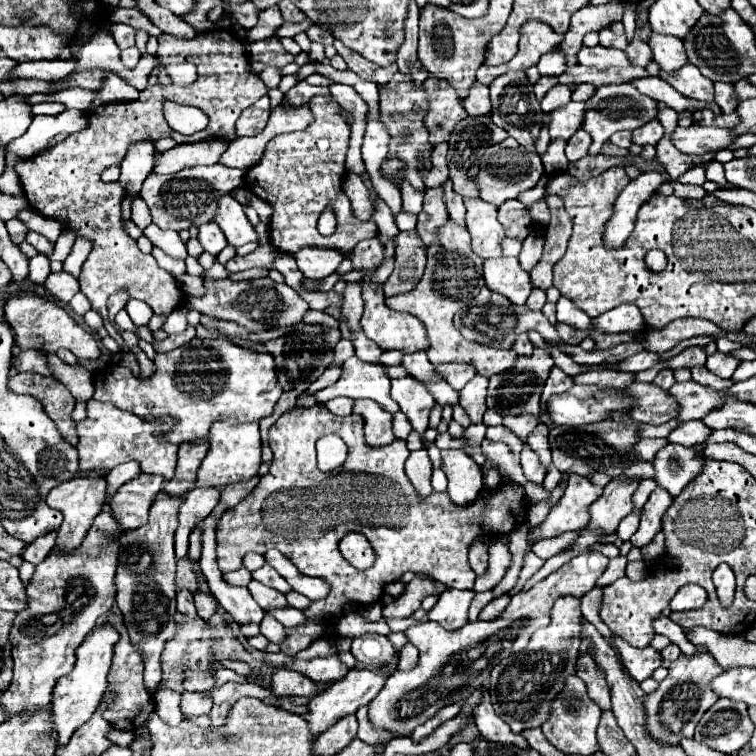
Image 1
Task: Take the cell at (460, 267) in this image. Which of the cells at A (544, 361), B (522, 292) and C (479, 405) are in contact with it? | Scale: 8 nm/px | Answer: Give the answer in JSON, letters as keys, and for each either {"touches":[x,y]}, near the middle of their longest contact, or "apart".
{"A":{"touches":[505,370]},"B":{"touches":[482,273]},"C":{"touches":[483,375]}}

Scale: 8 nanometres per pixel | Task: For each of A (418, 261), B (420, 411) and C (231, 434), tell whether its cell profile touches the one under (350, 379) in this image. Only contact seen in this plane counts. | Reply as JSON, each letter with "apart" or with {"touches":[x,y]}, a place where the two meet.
{"A":"apart","B":{"touches":[389,391]},"C":"apart"}

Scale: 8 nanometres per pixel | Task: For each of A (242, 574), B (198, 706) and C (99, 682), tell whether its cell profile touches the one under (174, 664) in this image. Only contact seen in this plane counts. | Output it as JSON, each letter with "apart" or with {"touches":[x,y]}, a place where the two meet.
{"A":"apart","B":{"touches":[195,691]},"C":"apart"}

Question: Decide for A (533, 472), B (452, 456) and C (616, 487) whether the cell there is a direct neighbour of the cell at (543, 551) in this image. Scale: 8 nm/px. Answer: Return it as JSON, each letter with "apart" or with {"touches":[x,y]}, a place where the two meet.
{"A":"apart","B":"apart","C":{"touches":[564,549]}}

